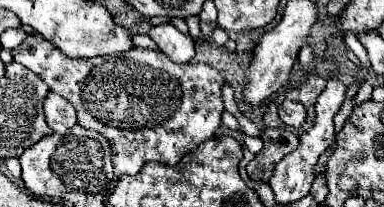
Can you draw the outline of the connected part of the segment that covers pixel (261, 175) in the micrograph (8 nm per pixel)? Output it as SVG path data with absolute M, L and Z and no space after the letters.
M265 128L261 132L263 150L249 162L247 174L251 180L269 182L273 168L281 162L283 156L293 152L299 146L299 138L289 128Z

